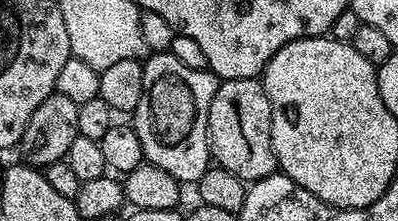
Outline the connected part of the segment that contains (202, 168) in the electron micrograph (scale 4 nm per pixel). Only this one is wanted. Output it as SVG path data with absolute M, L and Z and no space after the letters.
M158 52L158 76L154 84L148 84L148 90L142 92L138 108L134 111L134 125L138 140L142 140L142 152L145 159L158 168L170 172L181 184L195 184L210 168L210 147L208 144L208 113L210 104L216 95L218 79L211 70L196 66L187 66L180 58L168 52Z

